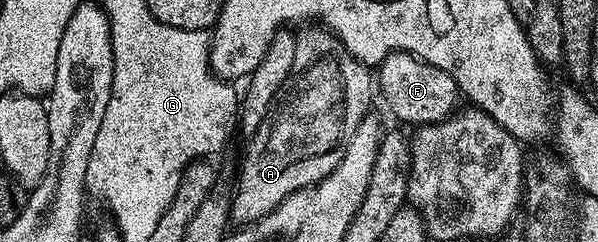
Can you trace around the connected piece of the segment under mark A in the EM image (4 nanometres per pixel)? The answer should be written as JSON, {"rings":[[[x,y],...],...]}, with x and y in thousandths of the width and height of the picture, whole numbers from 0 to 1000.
{"rings":[[[538,112],[512,116],[503,124],[507,136],[497,140],[495,244],[488,260],[485,322],[473,343],[465,413],[452,438],[445,488],[416,570],[418,603],[411,616],[405,707],[398,723],[398,781],[395,764],[385,839],[385,893],[393,917],[398,913],[400,934],[433,913],[470,831],[482,822],[482,806],[540,748],[569,674],[569,657],[575,657],[582,591],[589,558],[595,558],[595,525],[602,525],[605,496],[620,463],[620,289],[595,248],[560,140]]]}

